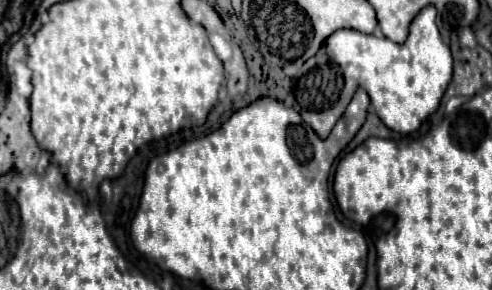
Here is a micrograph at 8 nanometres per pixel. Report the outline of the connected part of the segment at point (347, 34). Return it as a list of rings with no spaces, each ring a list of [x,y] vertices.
[[[427,5],[411,21],[405,43],[393,43],[387,37],[365,35],[355,29],[337,29],[323,47],[307,59],[293,79],[293,97],[305,123],[325,139],[353,93],[363,87],[379,119],[397,133],[413,133],[439,107],[439,101],[451,81],[453,57],[435,23],[435,7]]]

